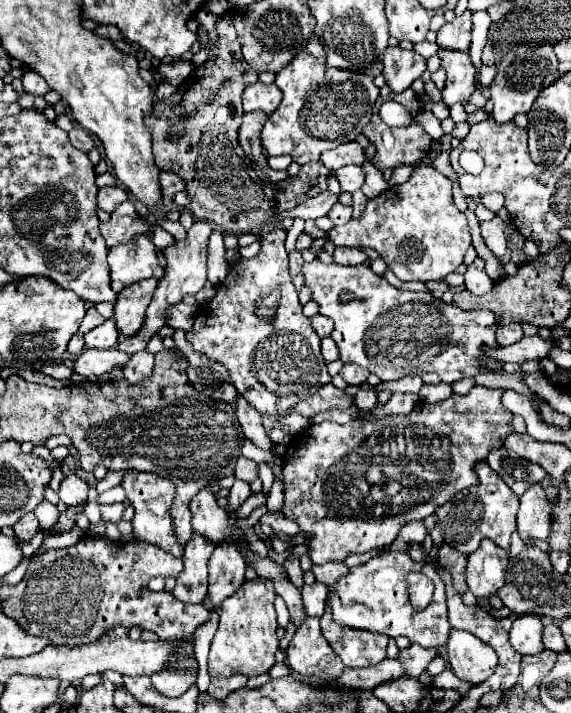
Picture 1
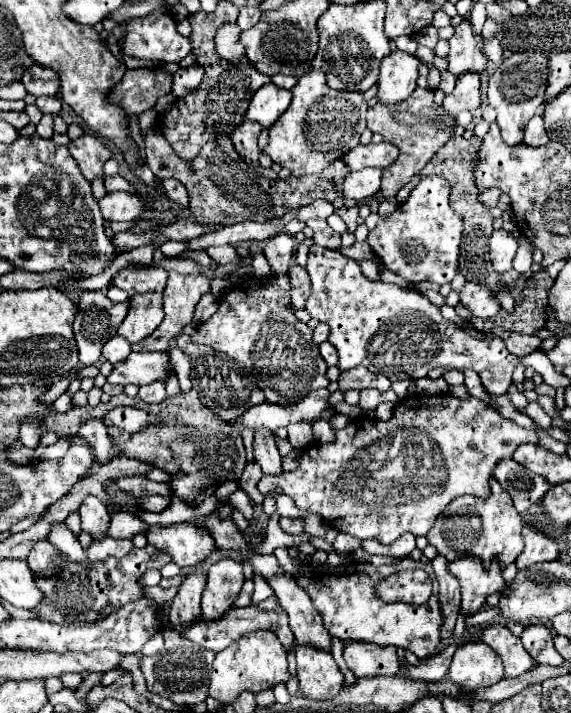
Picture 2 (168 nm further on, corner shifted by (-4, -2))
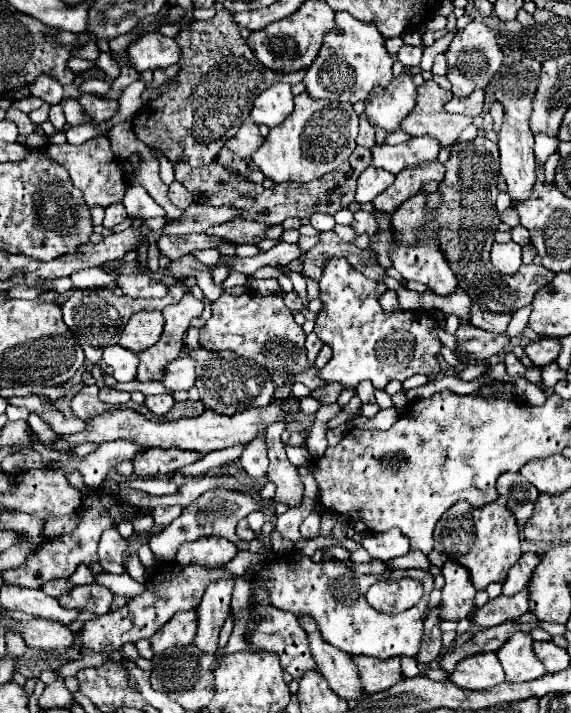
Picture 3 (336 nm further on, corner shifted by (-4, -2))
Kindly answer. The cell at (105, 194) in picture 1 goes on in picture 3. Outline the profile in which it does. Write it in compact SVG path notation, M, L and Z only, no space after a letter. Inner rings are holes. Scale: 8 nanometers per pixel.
M116 203L116 205L112 205L112 207L106 209L106 217L104 217L104 221L102 221L102 227L104 227L104 229L114 229L114 227L120 225L126 217L128 217L128 215L126 215L126 211L124 211L124 205L122 205L122 203Z

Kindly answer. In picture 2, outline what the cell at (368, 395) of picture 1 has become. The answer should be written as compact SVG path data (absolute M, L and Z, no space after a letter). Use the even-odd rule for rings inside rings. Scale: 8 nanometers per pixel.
M362 389L360 391L360 409L364 411L364 413L368 413L368 411L372 411L372 409L376 409L380 403L384 403L384 401L392 401L392 403L398 403L398 395L392 391L392 389L388 389L388 391L378 391L378 389Z

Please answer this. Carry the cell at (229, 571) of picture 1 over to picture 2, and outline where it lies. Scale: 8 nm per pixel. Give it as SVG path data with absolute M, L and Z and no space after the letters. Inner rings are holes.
M220 559L208 571L208 585L202 595L204 619L218 619L236 601L244 583L242 563L232 559Z

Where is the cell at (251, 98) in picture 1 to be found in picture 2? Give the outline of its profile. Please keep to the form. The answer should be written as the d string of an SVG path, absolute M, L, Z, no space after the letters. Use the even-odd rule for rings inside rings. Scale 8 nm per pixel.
M272 83L260 87L256 95L252 97L252 103L248 105L246 119L258 121L262 127L270 127L290 105L292 93L286 89L278 89Z

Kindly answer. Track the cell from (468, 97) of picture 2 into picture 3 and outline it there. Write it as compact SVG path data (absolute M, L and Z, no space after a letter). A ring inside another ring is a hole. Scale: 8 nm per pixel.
M474 91L468 99L458 99L454 97L450 103L446 103L446 111L448 113L462 113L462 115L470 115L470 117L478 117L482 113L484 107L484 91Z

